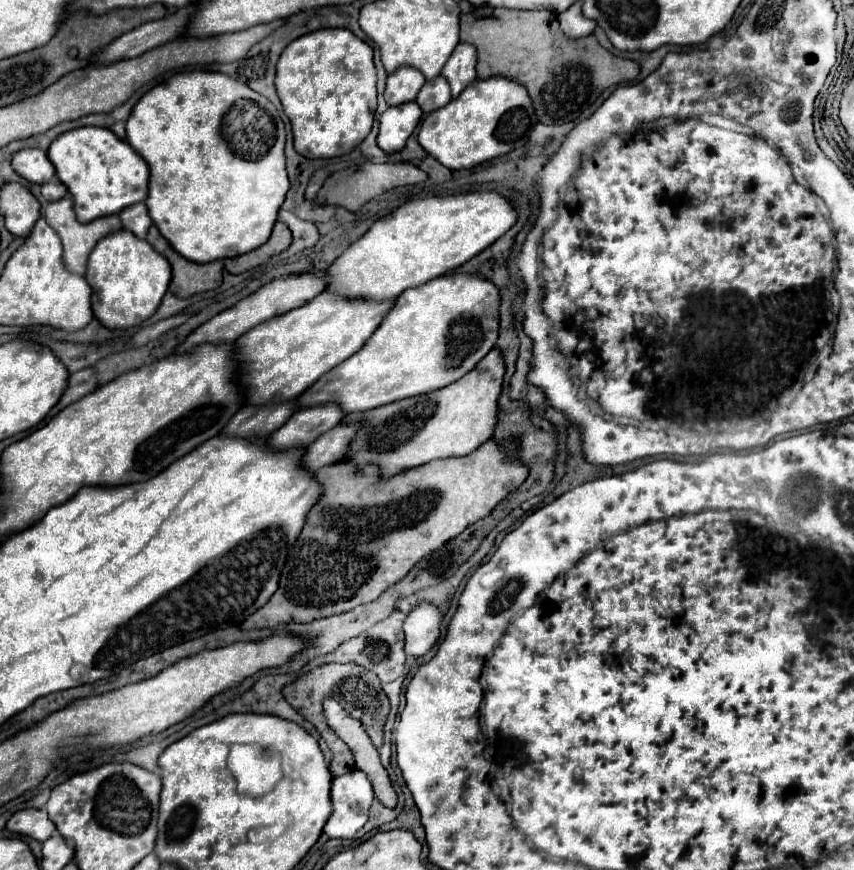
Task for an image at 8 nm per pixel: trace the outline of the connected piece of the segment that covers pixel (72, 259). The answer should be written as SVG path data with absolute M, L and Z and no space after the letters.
M63 197L63 199L59 199L59 201L49 203L49 205L45 207L43 217L45 217L45 221L49 223L49 227L55 229L55 233L61 237L65 269L71 271L71 273L77 273L77 275L83 275L83 273L85 273L87 259L89 259L89 253L93 251L95 243L97 243L99 239L103 239L105 235L111 235L113 231L119 231L119 229L121 229L121 221L119 221L117 215L101 217L101 219L95 219L93 223L79 223L77 217L75 217L73 205L71 205L71 197Z

